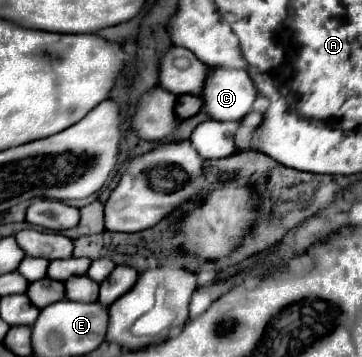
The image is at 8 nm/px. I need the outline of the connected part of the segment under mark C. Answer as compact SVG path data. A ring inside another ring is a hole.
M216 67L216 75L208 79L208 87L202 91L204 111L216 121L242 121L252 111L256 97L258 97L258 89L254 87L248 73L226 67Z

